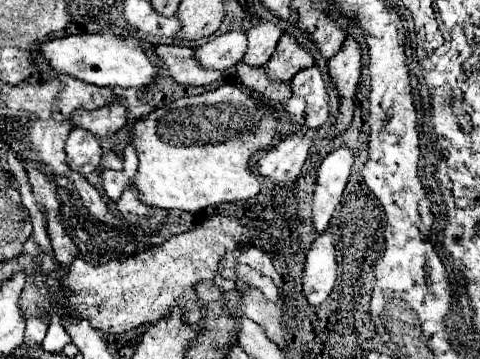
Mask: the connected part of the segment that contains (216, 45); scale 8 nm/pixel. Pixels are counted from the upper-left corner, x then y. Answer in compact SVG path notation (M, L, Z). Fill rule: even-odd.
M234 29L200 45L196 49L196 57L202 67L230 69L238 61L242 61L242 53L246 53L246 43L246 31Z

